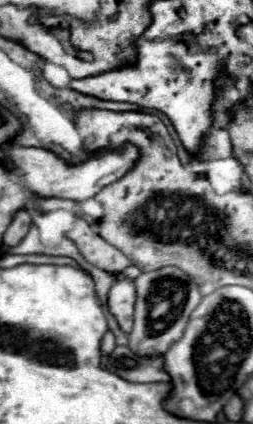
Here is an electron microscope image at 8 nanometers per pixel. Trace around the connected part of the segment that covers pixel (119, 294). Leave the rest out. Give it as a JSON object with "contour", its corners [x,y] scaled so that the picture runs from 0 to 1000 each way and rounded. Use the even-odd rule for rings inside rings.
{"contour":[[[470,660],[431,684],[431,731],[462,750],[470,769],[510,783],[526,774],[526,717],[534,717],[534,670],[526,660]]]}

